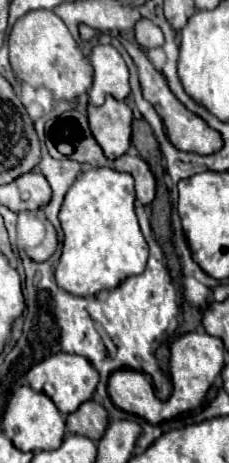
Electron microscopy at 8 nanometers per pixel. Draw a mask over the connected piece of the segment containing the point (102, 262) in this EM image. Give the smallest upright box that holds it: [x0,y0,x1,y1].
[55,168,149,296]

